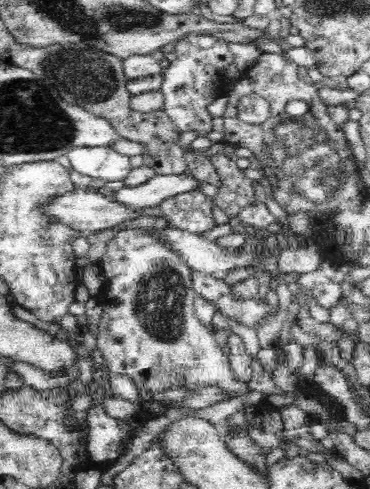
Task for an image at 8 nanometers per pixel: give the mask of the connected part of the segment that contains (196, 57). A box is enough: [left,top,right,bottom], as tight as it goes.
[160,32,233,134]

